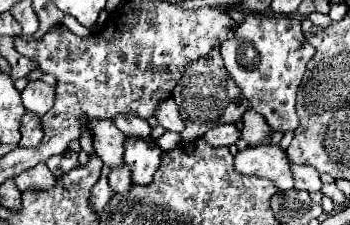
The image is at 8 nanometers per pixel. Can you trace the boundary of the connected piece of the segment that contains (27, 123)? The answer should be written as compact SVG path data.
M26 111L22 117L22 141L20 147L36 147L42 139L42 123L40 117L34 117L34 113Z

